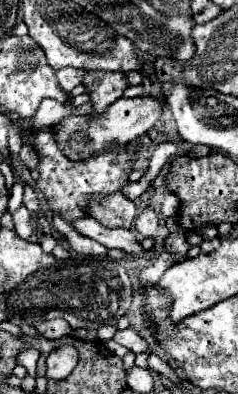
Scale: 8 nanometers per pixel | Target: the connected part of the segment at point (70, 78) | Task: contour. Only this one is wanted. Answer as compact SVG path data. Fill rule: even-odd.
M62 68L62 70L58 70L58 82L68 94L72 92L72 88L82 84L82 78L84 78L84 70L78 70L78 68Z

